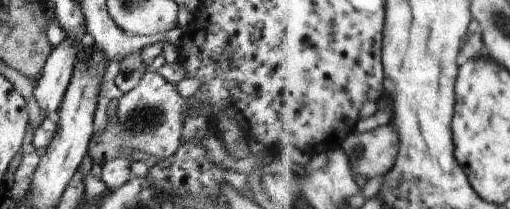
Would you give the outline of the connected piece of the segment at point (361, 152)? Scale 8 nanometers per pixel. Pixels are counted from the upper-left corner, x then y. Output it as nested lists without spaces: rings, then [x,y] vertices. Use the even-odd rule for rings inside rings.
[[[385,124],[362,134],[353,134],[342,149],[350,159],[351,172],[367,181],[389,173],[399,150],[399,136]]]

